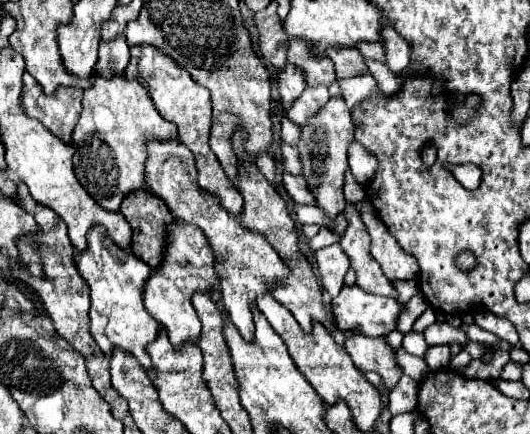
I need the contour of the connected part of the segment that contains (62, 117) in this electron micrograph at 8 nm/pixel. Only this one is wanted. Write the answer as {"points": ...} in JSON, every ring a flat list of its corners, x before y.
{"points":[[25,72,23,76,23,92,21,106,27,116,45,124,49,132,61,138,65,144,71,142,73,128,81,114,81,96,79,88,61,88,57,90,57,98,49,98,43,94,41,84]]}

